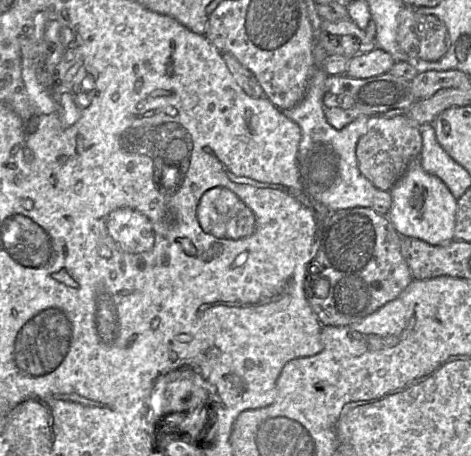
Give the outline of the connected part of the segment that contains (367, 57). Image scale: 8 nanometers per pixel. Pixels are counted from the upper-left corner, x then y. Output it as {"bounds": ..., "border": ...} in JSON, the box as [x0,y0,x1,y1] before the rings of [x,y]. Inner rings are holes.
{"bounds":[346,46,395,78],"border":[[[376,46],[369,52],[352,57],[347,64],[346,75],[351,78],[370,78],[388,73],[395,63],[388,52]]]}

